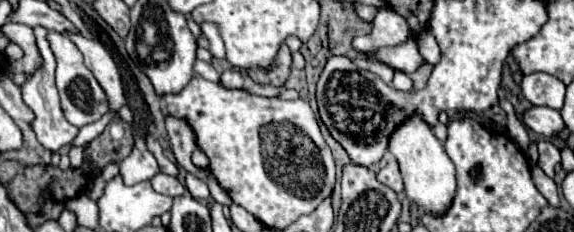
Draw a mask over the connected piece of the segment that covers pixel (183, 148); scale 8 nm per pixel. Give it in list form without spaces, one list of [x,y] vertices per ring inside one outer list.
[[[167,116],[165,126],[167,126],[167,134],[169,134],[169,140],[171,140],[171,148],[173,148],[173,154],[177,158],[177,164],[181,168],[185,168],[187,172],[195,174],[197,178],[205,180],[205,176],[207,176],[205,170],[197,168],[191,162],[191,154],[197,148],[197,144],[195,144],[195,134],[193,134],[193,128],[189,126],[189,122],[183,120],[183,118]]]

